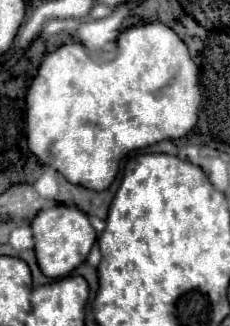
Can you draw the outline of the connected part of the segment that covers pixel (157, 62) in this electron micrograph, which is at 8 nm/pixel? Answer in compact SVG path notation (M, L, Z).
M156 22L132 26L118 36L114 60L96 60L82 44L66 44L42 60L26 94L27 143L40 162L56 168L70 184L88 190L106 190L128 152L186 136L198 120L200 100L198 68L178 34Z

